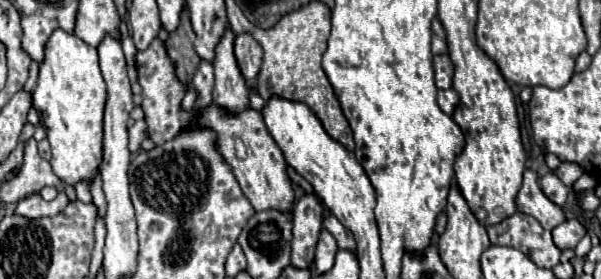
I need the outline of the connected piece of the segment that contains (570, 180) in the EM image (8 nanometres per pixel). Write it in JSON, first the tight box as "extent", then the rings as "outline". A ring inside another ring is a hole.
{"extent":[555,162,583,188],"outline":[[[561,162],[561,166],[555,170],[555,174],[561,178],[561,182],[567,186],[567,188],[573,188],[573,184],[581,178],[583,170],[579,164],[575,162]]]}

